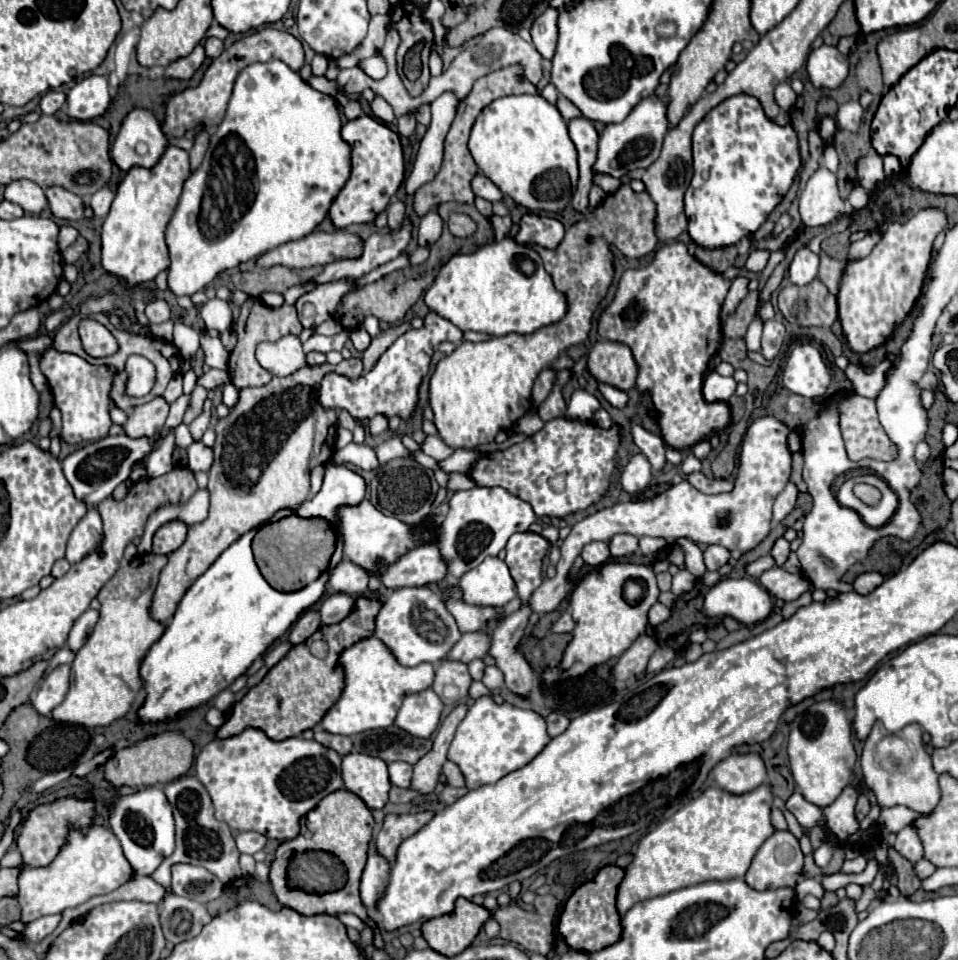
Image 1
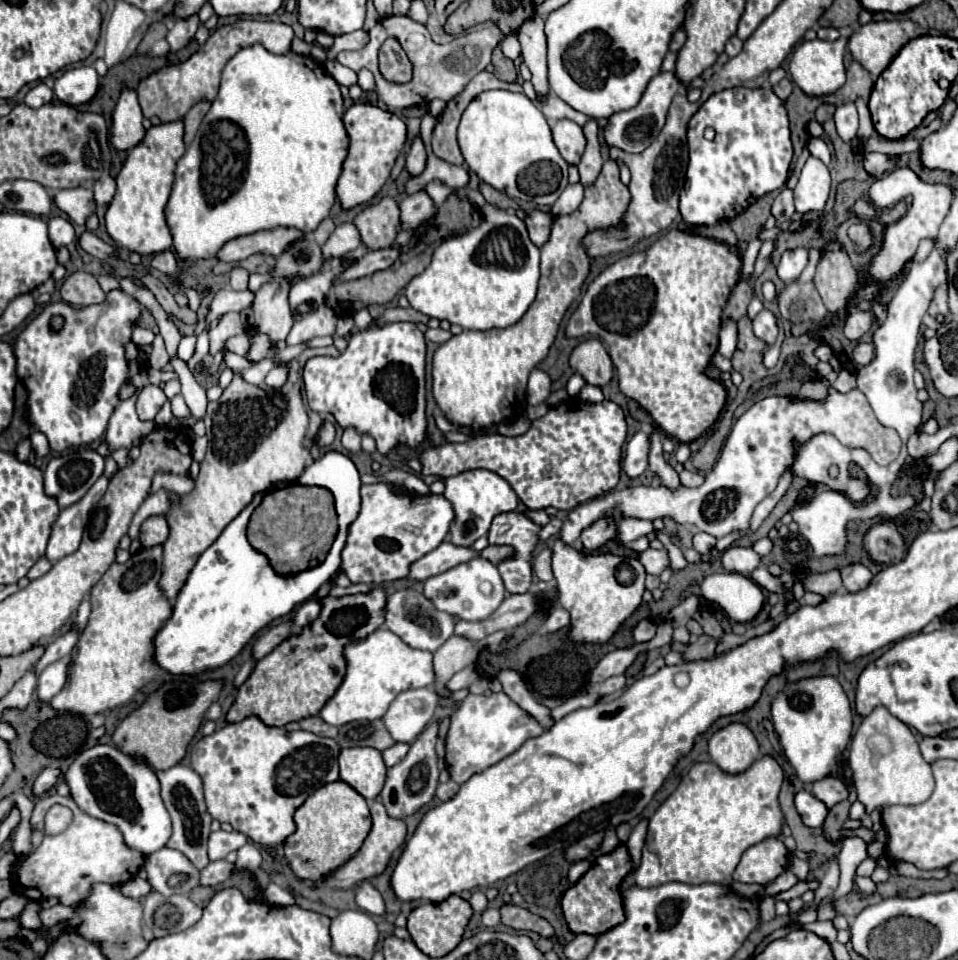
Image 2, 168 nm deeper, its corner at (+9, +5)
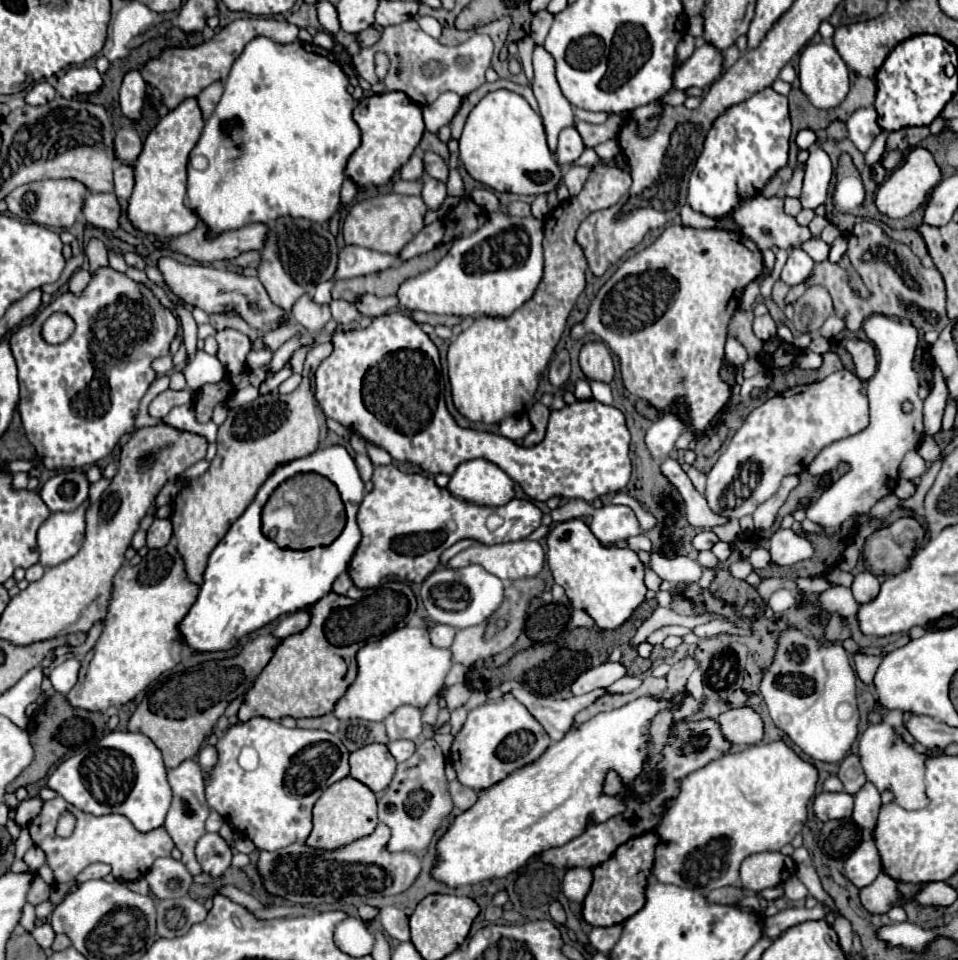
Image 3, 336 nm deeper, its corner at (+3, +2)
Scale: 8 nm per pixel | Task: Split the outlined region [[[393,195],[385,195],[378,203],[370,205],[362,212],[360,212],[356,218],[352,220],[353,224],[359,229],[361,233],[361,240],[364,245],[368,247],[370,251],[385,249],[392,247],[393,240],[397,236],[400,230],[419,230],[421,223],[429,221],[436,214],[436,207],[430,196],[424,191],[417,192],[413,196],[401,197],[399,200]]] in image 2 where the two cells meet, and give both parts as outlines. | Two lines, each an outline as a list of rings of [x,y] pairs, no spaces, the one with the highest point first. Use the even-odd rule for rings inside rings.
[[[424,191],[398,200],[400,227],[403,230],[419,230],[421,223],[429,221],[436,214],[436,207],[430,196]]]
[[[385,195],[378,203],[370,205],[356,218],[353,224],[361,233],[361,240],[370,251],[392,247],[393,240],[400,232],[400,210],[398,200]]]

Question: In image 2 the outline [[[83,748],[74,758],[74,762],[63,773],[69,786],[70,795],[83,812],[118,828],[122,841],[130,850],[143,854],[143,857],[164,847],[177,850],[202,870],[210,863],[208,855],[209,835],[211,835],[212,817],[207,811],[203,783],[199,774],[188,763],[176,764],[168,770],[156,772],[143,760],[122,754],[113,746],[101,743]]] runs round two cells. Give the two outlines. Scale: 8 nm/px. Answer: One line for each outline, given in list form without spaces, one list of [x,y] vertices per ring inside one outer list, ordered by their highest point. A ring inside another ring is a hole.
[[[101,743],[83,748],[63,773],[70,795],[83,812],[118,828],[122,841],[143,857],[166,847],[172,836],[172,821],[160,795],[156,771],[143,760],[122,754]]]
[[[188,763],[176,764],[168,770],[156,772],[160,783],[160,795],[165,802],[165,809],[172,821],[172,836],[166,847],[177,850],[202,870],[210,863],[208,855],[209,835],[211,835],[212,817],[207,811],[203,783],[199,774]]]

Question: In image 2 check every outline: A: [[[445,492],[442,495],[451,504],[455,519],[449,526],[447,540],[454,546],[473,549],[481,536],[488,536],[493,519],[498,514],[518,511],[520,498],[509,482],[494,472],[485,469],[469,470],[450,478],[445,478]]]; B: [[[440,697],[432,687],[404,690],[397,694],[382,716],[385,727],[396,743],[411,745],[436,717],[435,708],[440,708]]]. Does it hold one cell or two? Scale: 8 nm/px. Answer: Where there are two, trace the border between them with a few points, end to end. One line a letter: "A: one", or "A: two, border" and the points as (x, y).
A: one
B: one

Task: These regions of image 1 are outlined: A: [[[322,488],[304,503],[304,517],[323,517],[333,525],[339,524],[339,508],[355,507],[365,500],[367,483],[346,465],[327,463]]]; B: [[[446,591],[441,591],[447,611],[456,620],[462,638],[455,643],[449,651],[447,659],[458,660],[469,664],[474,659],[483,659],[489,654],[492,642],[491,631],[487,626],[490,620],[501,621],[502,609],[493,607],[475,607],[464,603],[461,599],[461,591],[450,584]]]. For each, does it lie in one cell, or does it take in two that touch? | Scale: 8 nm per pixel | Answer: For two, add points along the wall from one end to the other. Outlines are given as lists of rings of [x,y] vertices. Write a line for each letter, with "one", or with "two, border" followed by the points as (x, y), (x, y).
A: one
B: two, border (489, 631), (478, 629), (463, 634)

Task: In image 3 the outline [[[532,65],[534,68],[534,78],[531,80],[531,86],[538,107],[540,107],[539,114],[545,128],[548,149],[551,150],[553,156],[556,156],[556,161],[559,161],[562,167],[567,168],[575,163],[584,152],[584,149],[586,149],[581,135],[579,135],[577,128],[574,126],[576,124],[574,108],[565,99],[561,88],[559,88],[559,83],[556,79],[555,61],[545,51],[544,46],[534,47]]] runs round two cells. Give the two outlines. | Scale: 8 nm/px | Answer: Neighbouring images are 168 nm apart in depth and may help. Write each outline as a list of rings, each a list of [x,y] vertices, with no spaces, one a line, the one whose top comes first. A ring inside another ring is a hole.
[[[544,46],[534,47],[532,65],[534,68],[534,78],[531,80],[532,91],[536,97],[538,107],[540,107],[539,114],[543,122],[543,127],[545,128],[548,149],[551,150],[553,156],[556,156],[559,133],[562,129],[576,124],[574,108],[571,106],[571,103],[565,99],[561,88],[559,88],[559,83],[556,79],[555,61],[553,57],[545,51]]]
[[[575,126],[566,127],[558,135],[556,161],[559,161],[562,167],[567,168],[580,158],[584,149],[586,145],[577,132],[577,128]]]

